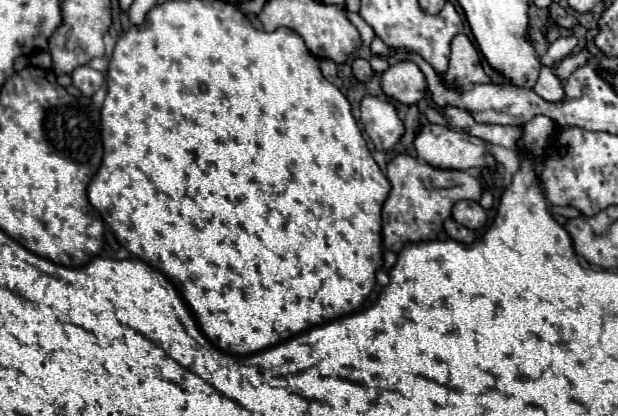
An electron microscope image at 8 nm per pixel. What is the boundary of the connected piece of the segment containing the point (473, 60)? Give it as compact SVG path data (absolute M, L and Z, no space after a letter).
M459 33L455 35L451 43L451 61L449 69L443 75L447 83L453 83L457 87L471 87L475 83L490 83L490 77L481 67L481 57L467 35Z

